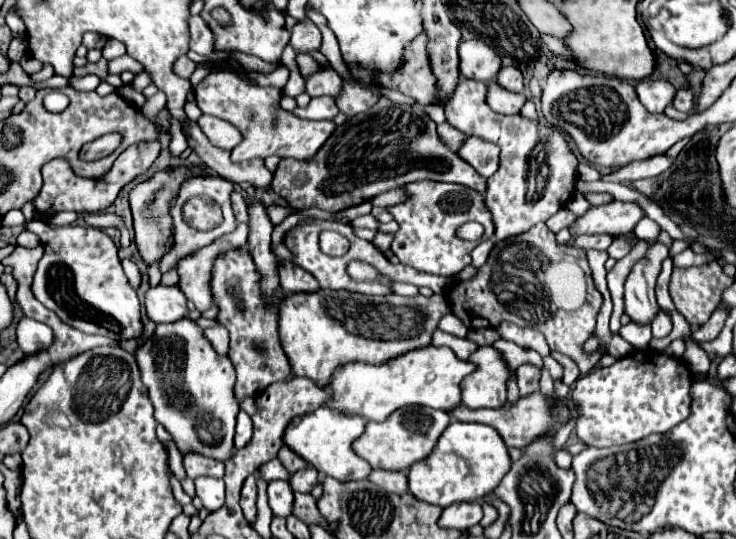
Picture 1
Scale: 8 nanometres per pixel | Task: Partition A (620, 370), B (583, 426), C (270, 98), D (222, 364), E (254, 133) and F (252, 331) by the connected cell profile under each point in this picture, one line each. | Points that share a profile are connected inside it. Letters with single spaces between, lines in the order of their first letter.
A B
C E
D
F

